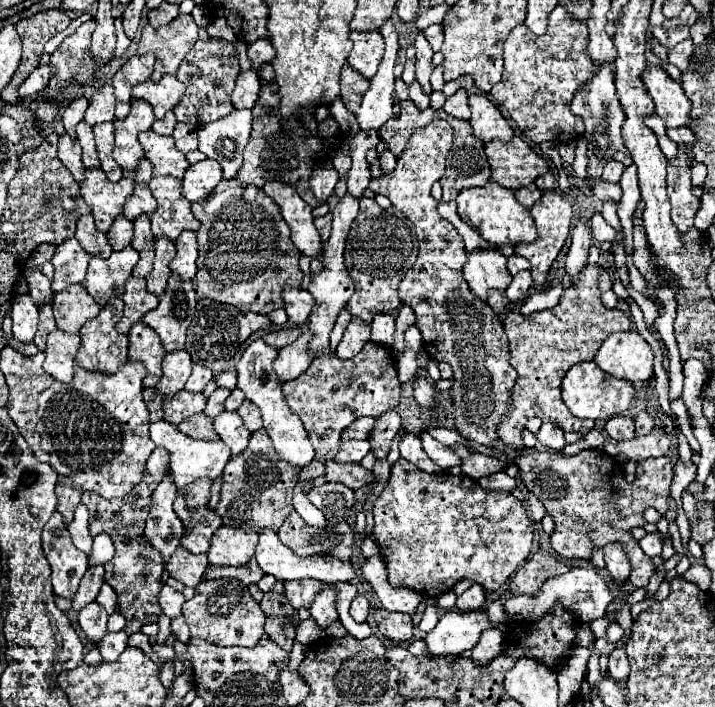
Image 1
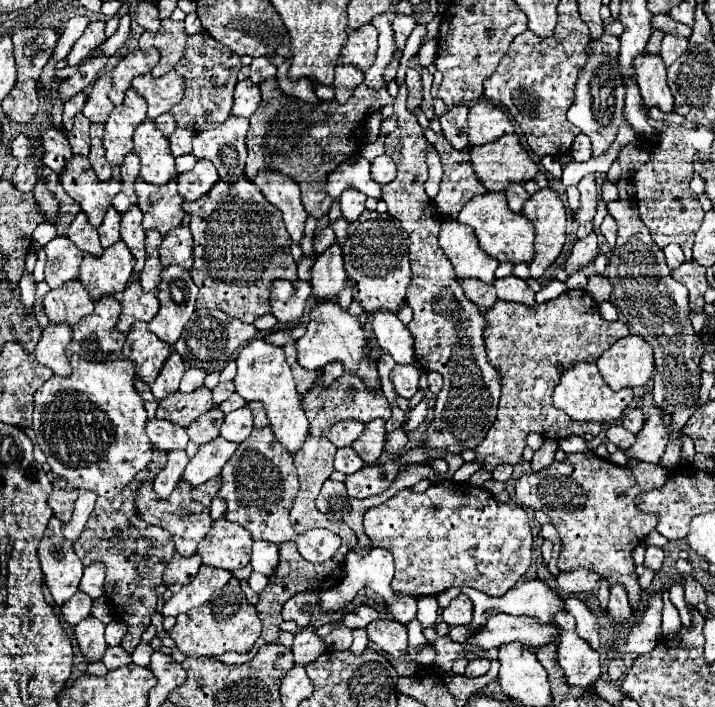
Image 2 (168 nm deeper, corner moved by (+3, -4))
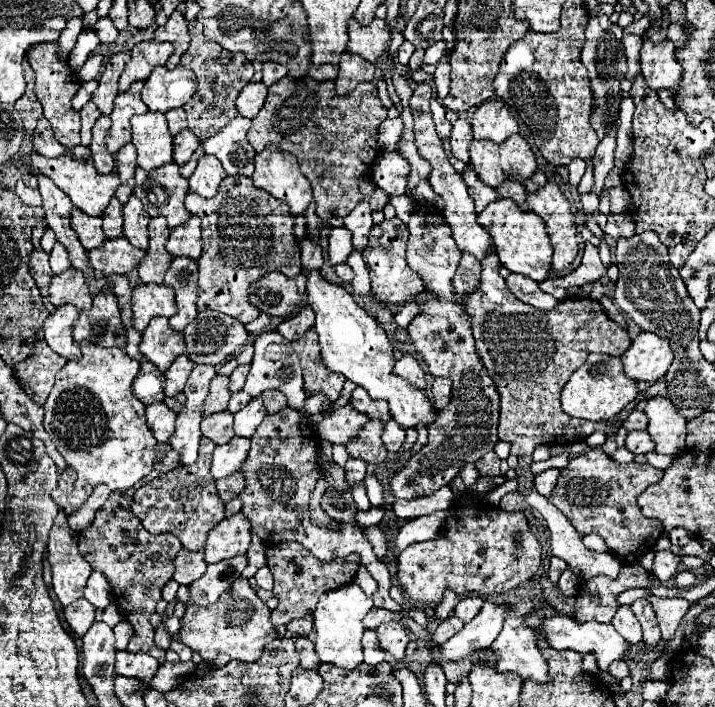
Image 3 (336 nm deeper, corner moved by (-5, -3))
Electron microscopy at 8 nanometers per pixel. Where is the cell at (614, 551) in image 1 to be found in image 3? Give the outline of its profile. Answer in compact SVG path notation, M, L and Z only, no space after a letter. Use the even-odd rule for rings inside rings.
M622 605L622 607L616 611L616 615L614 615L614 619L612 619L612 625L614 625L614 629L616 629L628 643L638 643L638 641L642 639L642 627L640 627L636 615L632 613L630 605Z

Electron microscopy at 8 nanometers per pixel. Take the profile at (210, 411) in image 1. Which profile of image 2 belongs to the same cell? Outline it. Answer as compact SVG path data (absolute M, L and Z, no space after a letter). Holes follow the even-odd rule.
M220 382L214 390L212 390L212 394L214 394L214 402L216 402L216 406L220 404L220 402L224 402L230 394L234 392L234 382Z

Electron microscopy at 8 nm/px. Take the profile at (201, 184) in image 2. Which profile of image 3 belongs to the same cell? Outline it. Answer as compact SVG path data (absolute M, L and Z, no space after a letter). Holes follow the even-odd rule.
M202 155L200 161L198 161L196 171L188 179L190 191L200 195L200 197L210 199L210 197L214 197L218 193L218 187L224 181L224 177L226 177L226 171L222 169L220 161L216 157Z

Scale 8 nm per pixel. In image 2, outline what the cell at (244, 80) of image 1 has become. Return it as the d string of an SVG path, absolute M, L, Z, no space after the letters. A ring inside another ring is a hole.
M250 80L238 82L236 84L236 92L234 92L232 114L250 118L256 112L258 104L260 104L260 88L256 84L252 84Z

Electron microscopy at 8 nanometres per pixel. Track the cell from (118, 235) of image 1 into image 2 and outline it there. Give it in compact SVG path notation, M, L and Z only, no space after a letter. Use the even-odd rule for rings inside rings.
M112 206L108 208L102 224L98 226L98 234L100 234L100 244L104 248L120 240L120 214Z

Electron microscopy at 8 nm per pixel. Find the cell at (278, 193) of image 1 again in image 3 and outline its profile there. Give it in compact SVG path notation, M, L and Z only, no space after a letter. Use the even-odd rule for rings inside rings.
M266 147L254 159L256 171L252 175L256 187L268 191L272 197L290 205L294 217L304 217L312 203L312 189L308 179L300 173L300 165L288 153Z

